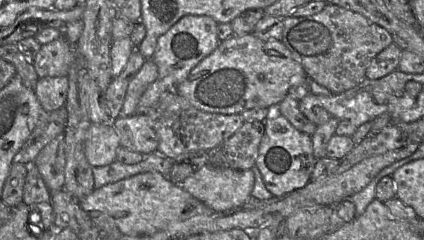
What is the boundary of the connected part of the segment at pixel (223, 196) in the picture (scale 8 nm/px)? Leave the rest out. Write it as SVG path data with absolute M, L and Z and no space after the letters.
M207 163L178 185L210 209L225 212L245 204L254 186L254 173Z

